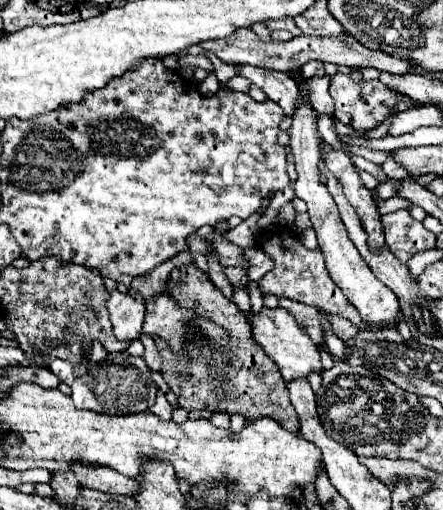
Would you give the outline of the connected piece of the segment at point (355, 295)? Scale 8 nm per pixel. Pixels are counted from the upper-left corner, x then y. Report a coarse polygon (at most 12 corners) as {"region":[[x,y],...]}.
{"region":[[310,105],[288,129],[298,179],[332,281],[372,329],[402,319],[398,297],[350,243],[318,173]]}

